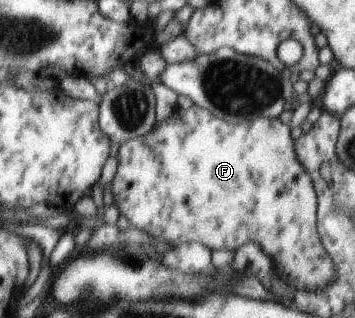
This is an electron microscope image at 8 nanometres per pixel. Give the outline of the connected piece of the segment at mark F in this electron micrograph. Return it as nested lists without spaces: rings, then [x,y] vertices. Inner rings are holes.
[[[194,105],[188,110],[175,109],[173,115],[165,121],[158,124],[147,134],[137,139],[129,140],[122,146],[117,148],[119,157],[119,168],[113,184],[113,194],[116,199],[116,205],[120,210],[120,214],[124,214],[131,222],[132,227],[146,231],[150,238],[156,241],[168,242],[172,248],[178,248],[188,243],[204,243],[214,250],[234,250],[246,246],[250,243],[259,244],[268,256],[274,262],[276,272],[297,291],[304,289],[310,293],[323,291],[328,285],[331,285],[337,279],[337,270],[335,261],[331,259],[331,255],[324,247],[318,231],[318,194],[315,192],[313,180],[308,174],[307,169],[299,161],[297,154],[294,154],[294,142],[290,136],[290,128],[286,123],[276,118],[256,117],[251,121],[235,125],[231,122],[222,120],[217,117],[211,110],[202,108],[200,105]]]

